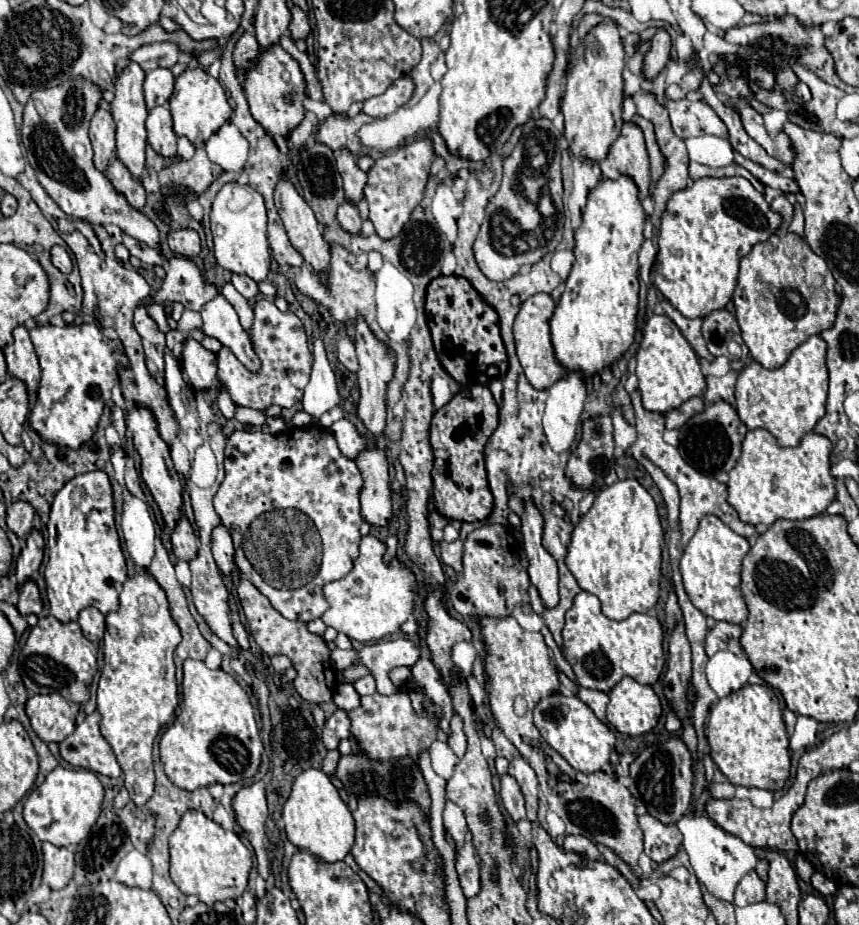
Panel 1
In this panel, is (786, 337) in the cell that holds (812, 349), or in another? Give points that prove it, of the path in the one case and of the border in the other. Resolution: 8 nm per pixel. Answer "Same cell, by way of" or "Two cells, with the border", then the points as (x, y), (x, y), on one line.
Two cells, with the border (752, 360), (766, 369), (778, 369), (778, 367), (782, 367), (786, 363), (790, 353), (796, 347), (805, 343), (812, 335), (819, 335)

